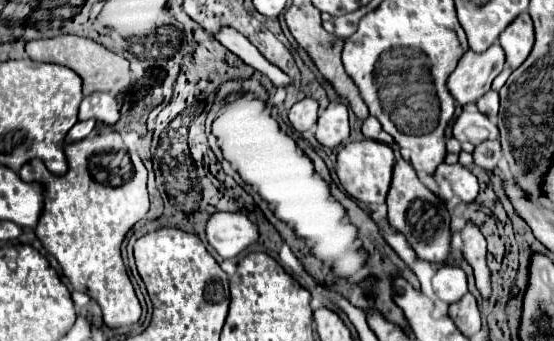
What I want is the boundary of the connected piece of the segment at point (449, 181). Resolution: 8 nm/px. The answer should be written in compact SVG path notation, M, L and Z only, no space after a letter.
M443 164L435 172L435 182L439 184L441 196L445 200L457 196L463 202L473 202L479 194L479 184L477 178L471 174L469 168L461 164Z

